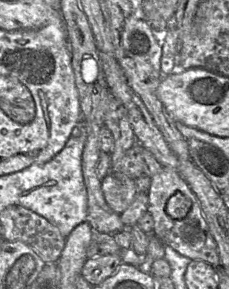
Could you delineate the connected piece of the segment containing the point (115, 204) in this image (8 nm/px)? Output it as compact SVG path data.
M109 172L102 180L102 191L109 207L121 215L137 194L135 180L121 172Z

